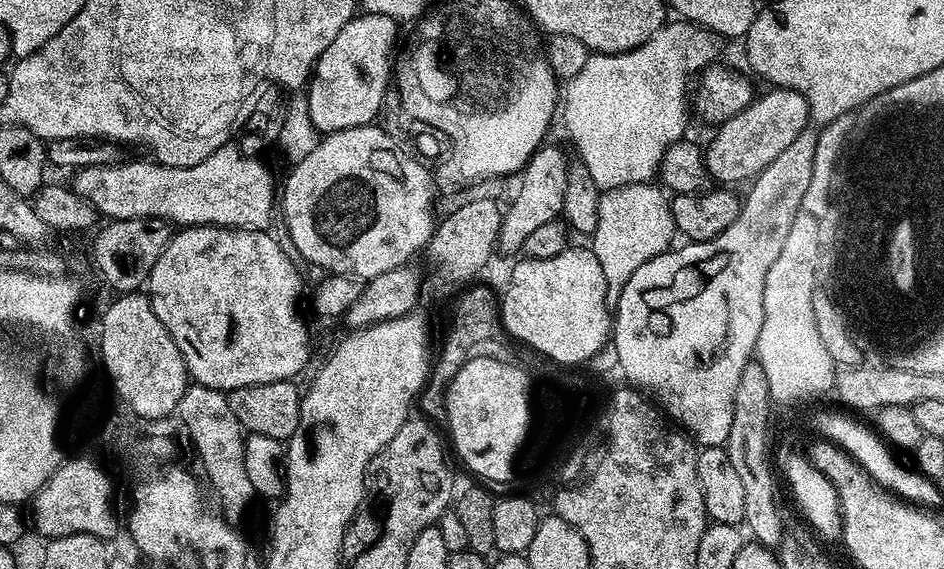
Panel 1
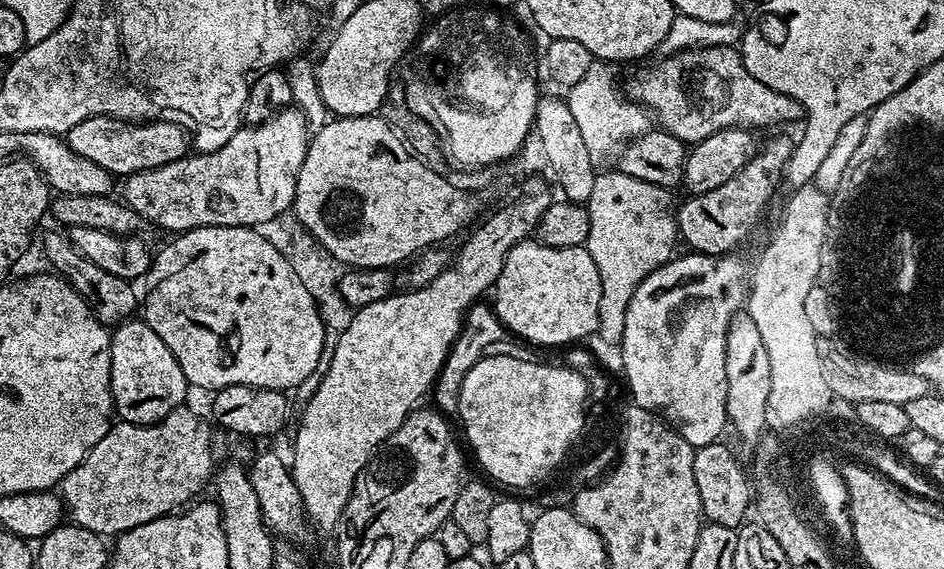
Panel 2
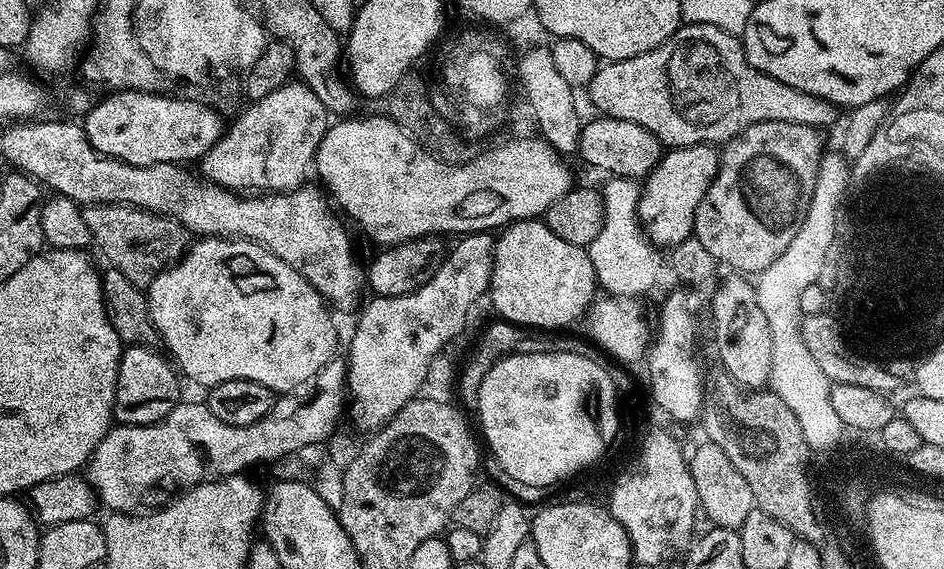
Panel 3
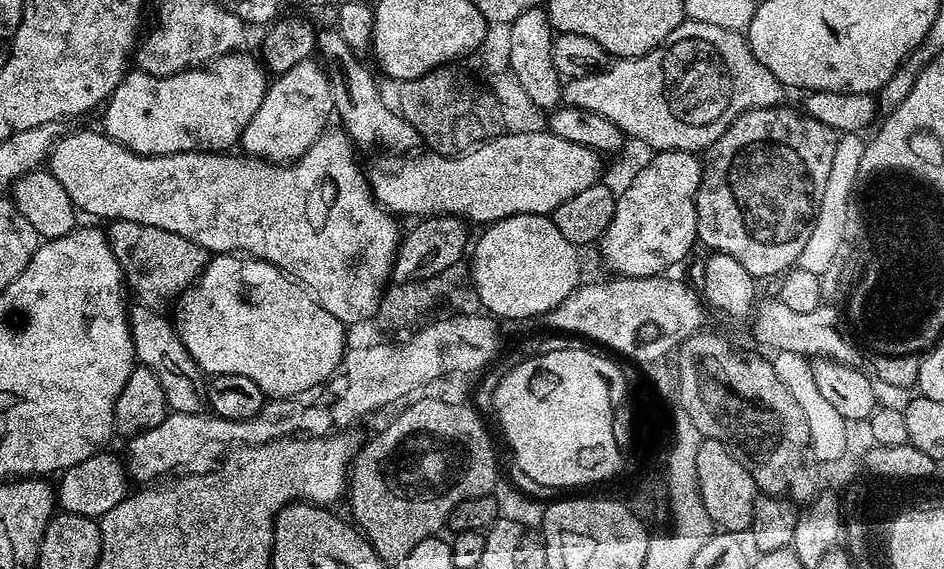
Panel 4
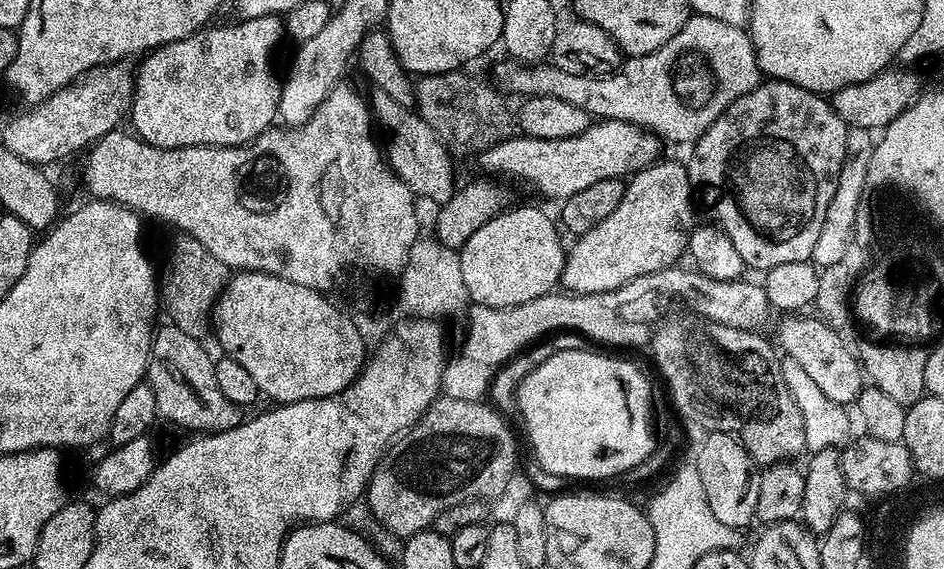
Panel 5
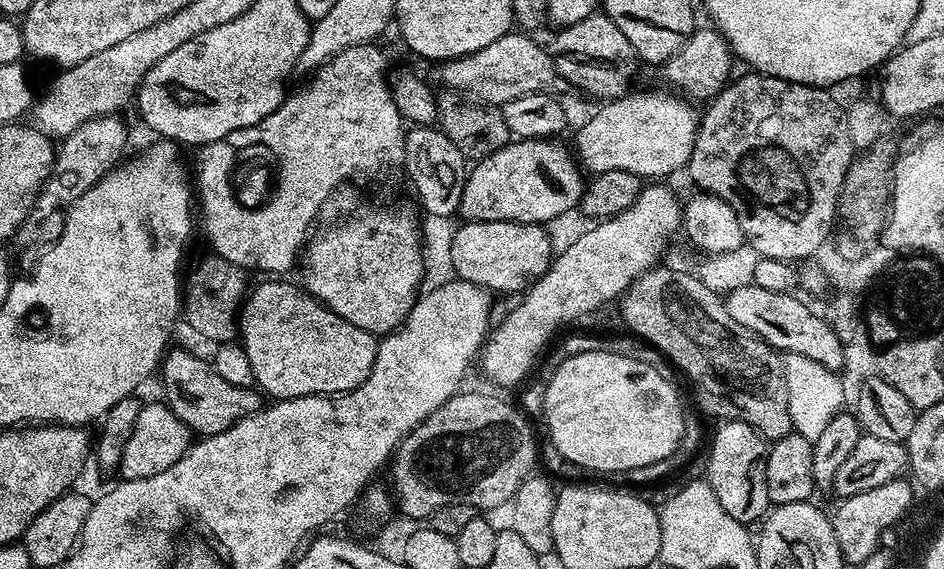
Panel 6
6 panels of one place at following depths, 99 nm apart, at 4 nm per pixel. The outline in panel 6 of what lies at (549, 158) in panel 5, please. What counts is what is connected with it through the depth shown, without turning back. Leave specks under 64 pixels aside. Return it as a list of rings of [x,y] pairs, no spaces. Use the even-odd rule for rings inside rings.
[[[663,90],[664,92],[636,92],[633,91],[631,94],[625,94],[620,97],[619,100],[610,100],[601,103],[598,114],[595,115],[590,122],[586,123],[586,126],[582,126],[575,133],[576,136],[576,148],[574,144],[574,156],[578,161],[581,169],[587,170],[589,173],[595,174],[598,172],[605,172],[606,170],[630,170],[630,174],[639,176],[641,178],[668,178],[664,176],[672,176],[676,171],[687,169],[688,159],[690,154],[694,150],[694,138],[696,137],[696,125],[698,123],[698,112],[695,112],[693,105],[689,101],[681,98],[675,91]]]

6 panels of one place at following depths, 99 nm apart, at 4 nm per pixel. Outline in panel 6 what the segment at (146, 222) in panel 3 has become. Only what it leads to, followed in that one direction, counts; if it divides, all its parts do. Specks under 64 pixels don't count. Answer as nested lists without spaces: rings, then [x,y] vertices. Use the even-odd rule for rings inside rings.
[[[207,255],[197,262],[196,269],[189,276],[187,273],[182,288],[182,320],[202,339],[226,344],[237,339],[238,317],[250,288],[250,276],[245,269],[234,266],[234,262],[226,262],[226,258]]]

